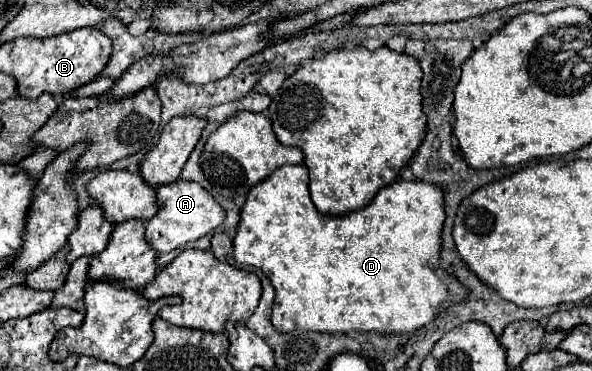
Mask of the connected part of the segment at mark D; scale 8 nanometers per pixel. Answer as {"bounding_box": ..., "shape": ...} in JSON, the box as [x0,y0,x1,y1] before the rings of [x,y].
{"bounding_box":[234,164,466,334],"shape":[[[300,164],[300,166],[280,166],[278,170],[274,170],[266,180],[262,180],[260,184],[256,184],[248,196],[246,202],[240,210],[240,224],[236,228],[236,238],[234,238],[234,260],[238,264],[246,264],[246,266],[256,266],[260,268],[264,274],[272,274],[268,276],[272,280],[272,286],[276,290],[276,298],[274,298],[274,306],[272,306],[272,324],[278,332],[290,332],[290,330],[318,330],[318,332],[380,332],[380,334],[400,334],[400,332],[412,332],[416,328],[422,328],[424,324],[430,324],[434,320],[434,316],[438,314],[438,308],[442,310],[446,304],[450,304],[454,298],[462,300],[462,296],[466,294],[466,288],[462,288],[462,284],[458,284],[450,274],[446,274],[444,270],[438,268],[438,254],[440,254],[440,230],[442,230],[442,222],[444,222],[444,200],[442,200],[442,192],[438,186],[428,184],[428,182],[418,182],[418,180],[396,180],[394,184],[378,190],[378,194],[360,210],[354,212],[346,212],[346,214],[320,214],[312,200],[310,200],[310,192],[308,192],[308,170]]]}

